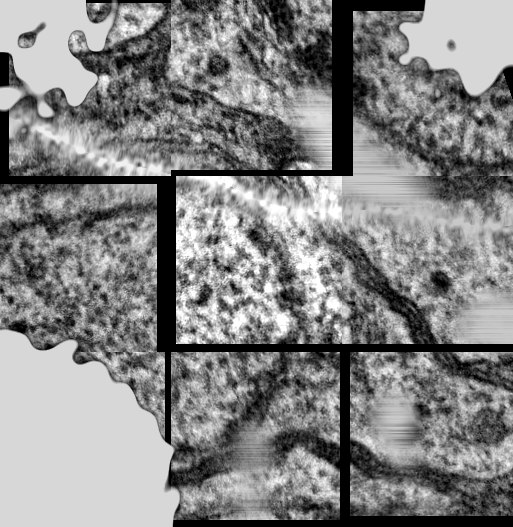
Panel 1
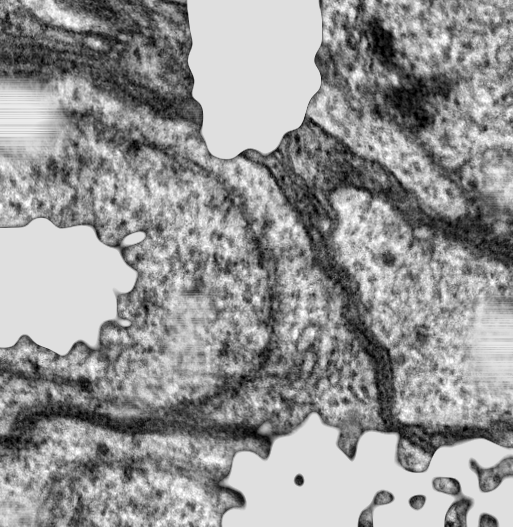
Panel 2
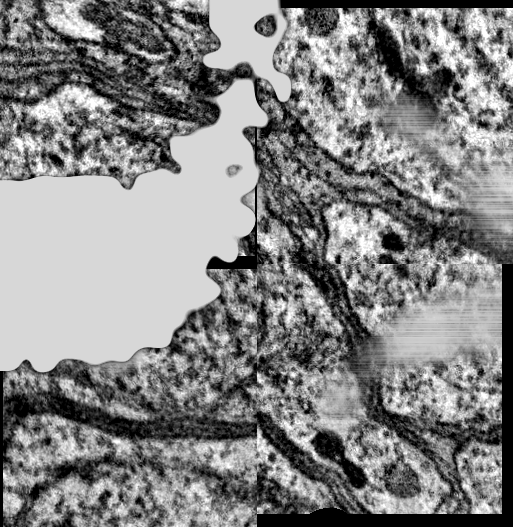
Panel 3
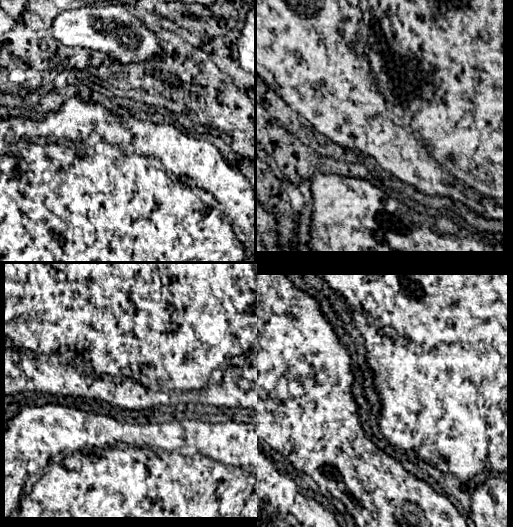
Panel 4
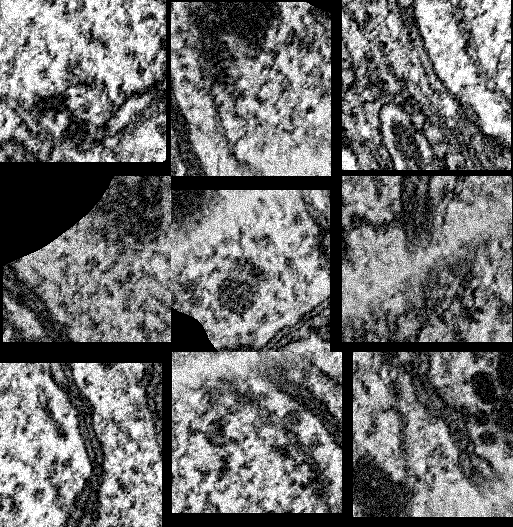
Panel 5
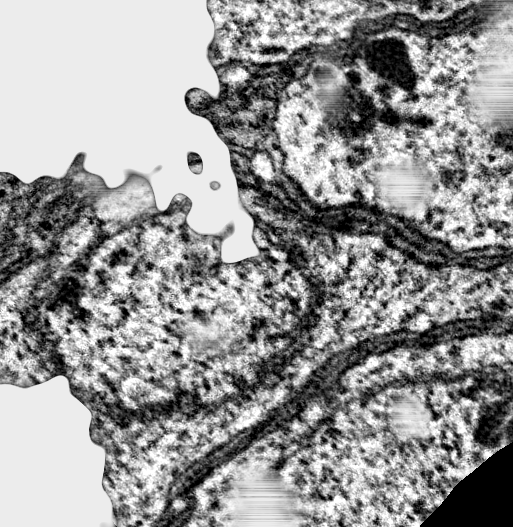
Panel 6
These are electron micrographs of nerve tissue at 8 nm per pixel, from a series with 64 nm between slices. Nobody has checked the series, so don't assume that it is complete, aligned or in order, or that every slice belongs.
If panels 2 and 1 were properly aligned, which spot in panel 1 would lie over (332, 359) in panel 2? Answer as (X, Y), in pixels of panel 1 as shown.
(355, 324)

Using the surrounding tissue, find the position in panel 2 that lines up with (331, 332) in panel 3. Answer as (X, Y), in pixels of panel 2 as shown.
(340, 346)

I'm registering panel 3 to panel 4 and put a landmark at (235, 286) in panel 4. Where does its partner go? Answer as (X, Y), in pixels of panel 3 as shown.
(240, 302)

